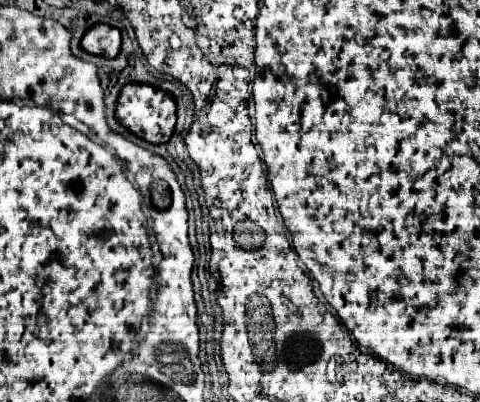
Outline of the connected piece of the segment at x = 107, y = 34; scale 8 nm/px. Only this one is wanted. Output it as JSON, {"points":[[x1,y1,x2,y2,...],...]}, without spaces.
{"points":[[94,24,84,34,82,48,90,54,116,58,120,52,120,30,110,24]]}

